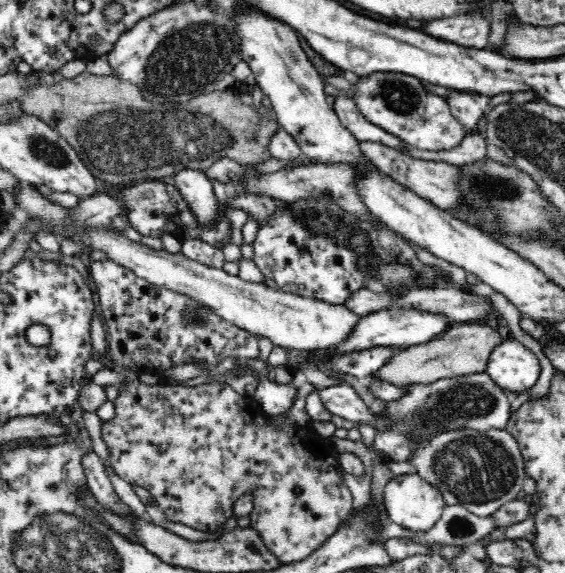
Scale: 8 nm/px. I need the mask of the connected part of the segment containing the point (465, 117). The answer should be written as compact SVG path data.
M450 89L445 101L451 113L467 128L475 126L483 111L491 103L493 95L471 91L470 89Z

